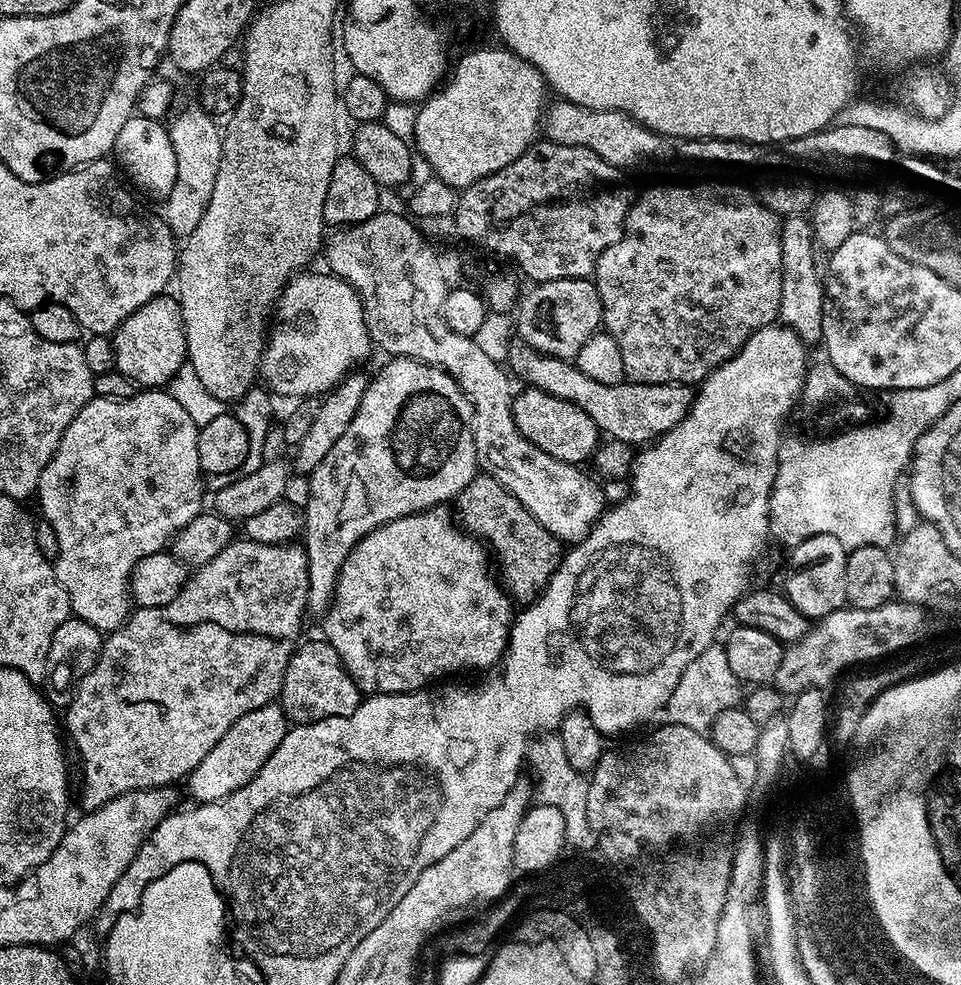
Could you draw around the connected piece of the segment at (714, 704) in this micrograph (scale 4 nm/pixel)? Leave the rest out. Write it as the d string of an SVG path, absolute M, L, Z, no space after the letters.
M713 646L702 650L702 654L682 670L682 678L678 678L678 686L674 686L674 694L670 694L662 716L670 724L690 724L693 728L703 729L711 725L719 712L737 707L741 700L741 682L734 678L734 670L730 670L730 662L726 662L723 647Z

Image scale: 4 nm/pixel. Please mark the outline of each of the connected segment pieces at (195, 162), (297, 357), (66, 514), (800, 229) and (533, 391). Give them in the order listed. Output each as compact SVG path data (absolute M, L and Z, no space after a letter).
M193 102L189 108L178 112L166 124L177 159L177 178L173 190L163 201L162 215L173 236L187 238L194 230L194 226L202 222L202 214L206 214L210 194L214 194L214 178L218 178L218 162L222 158L224 138L221 125L216 125L219 123L212 113L206 111L199 103Z
M304 270L293 276L281 292L274 308L274 323L266 337L259 375L277 397L278 395L292 396L291 398L323 397L374 352L360 295L343 276L334 276L327 271L324 271L325 273L312 271Z
M140 390L136 395L125 400L111 400L93 395L92 401L66 426L66 434L62 434L62 442L58 442L58 450L46 462L46 470L42 470L42 478L38 482L34 496L40 499L40 516L42 520L54 528L58 538L58 556L54 561L56 577L68 595L68 607L71 615L78 620L90 622L90 626L97 628L101 634L107 634L118 630L128 621L130 615L130 591L129 581L132 579L132 571L135 564L147 555L165 551L170 541L177 532L182 531L186 525L200 515L204 504L205 477L200 471L198 462L198 434L199 427L194 420L186 414L185 407L173 398L168 390Z
M807 215L783 217L780 226L782 238L782 298L780 299L779 323L794 330L805 345L819 345L824 317L824 285L822 272L816 269L812 248L817 247L816 237L812 234L812 222Z
M525 387L523 391L517 391L512 397L512 413L518 430L522 430L522 434L530 438L530 442L534 442L534 446L546 450L546 454L562 462L580 466L585 463L583 460L591 461L601 443L602 433L590 418L590 414L537 388Z

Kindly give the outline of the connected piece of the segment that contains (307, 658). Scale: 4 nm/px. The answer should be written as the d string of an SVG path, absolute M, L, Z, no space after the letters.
M312 640L301 648L297 647L289 656L278 703L293 725L313 724L335 716L349 716L354 714L354 710L358 710L361 699L359 686L344 668L338 650L334 650L334 646L330 646L327 640Z

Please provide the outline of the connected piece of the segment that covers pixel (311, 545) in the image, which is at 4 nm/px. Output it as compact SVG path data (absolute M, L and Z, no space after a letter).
M397 356L387 361L389 364L381 370L375 377L369 379L366 394L362 396L362 406L358 406L358 414L346 426L346 434L334 442L330 454L318 462L318 466L307 477L308 480L308 505L303 505L304 530L302 533L302 547L304 553L308 555L308 606L309 613L323 613L332 602L332 595L336 589L336 575L340 573L342 562L350 554L350 550L366 534L370 534L378 526L382 526L391 520L397 520L403 516L408 516L411 512L425 512L427 508L447 505L455 501L459 492L466 490L470 482L478 475L478 465L476 462L476 451L474 450L474 434L472 433L472 403L468 401L468 396L458 386L458 382L450 374L446 374L440 368L435 368L429 364L423 364L421 360L412 360L408 356Z

